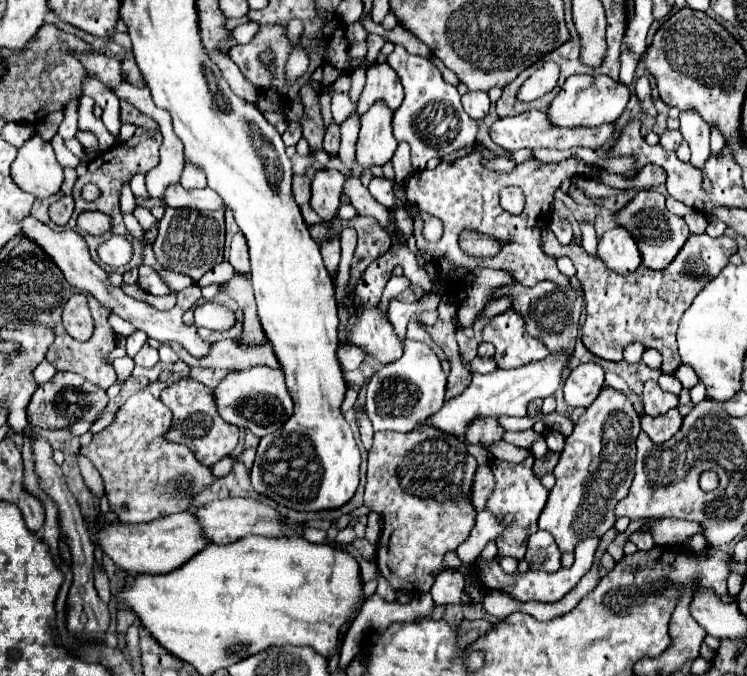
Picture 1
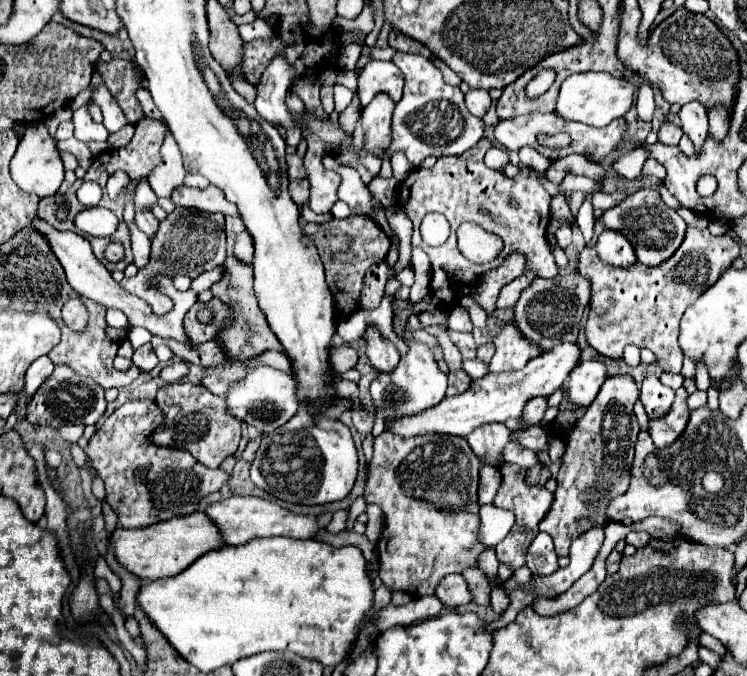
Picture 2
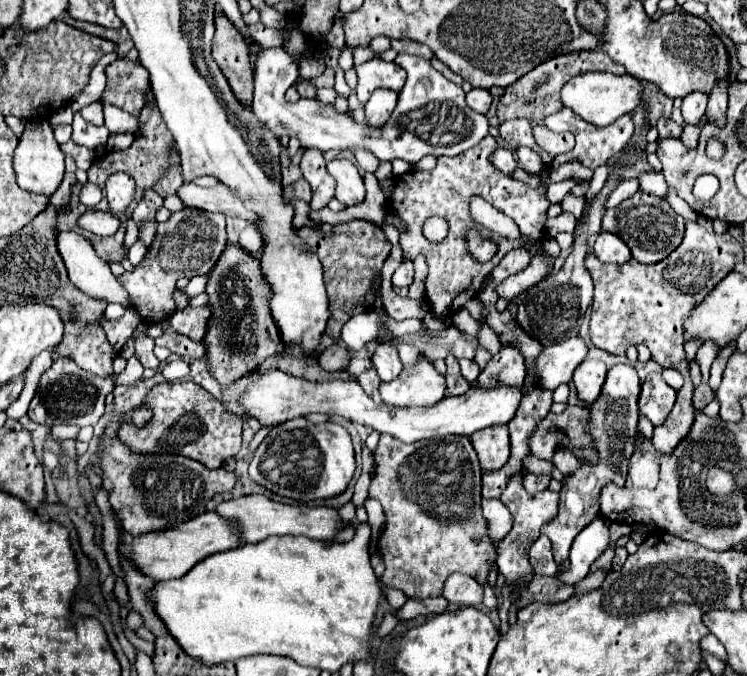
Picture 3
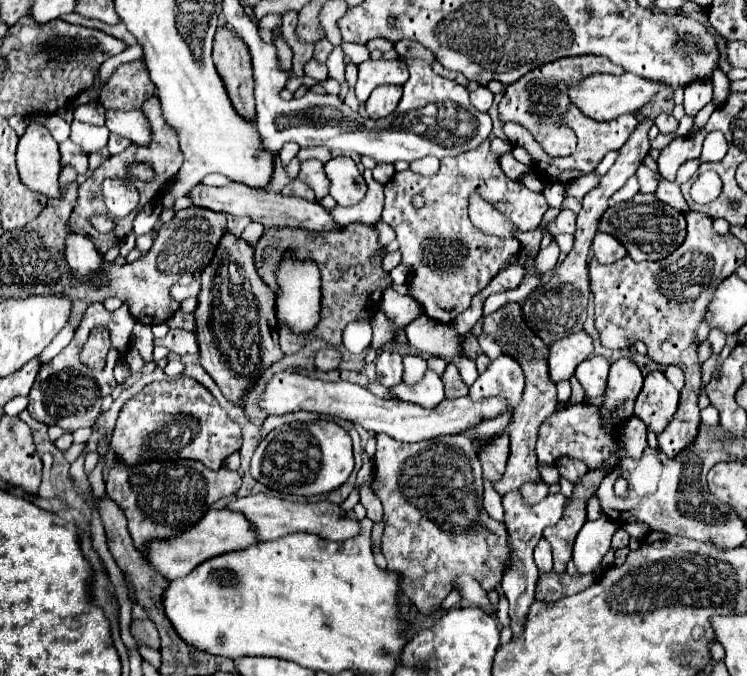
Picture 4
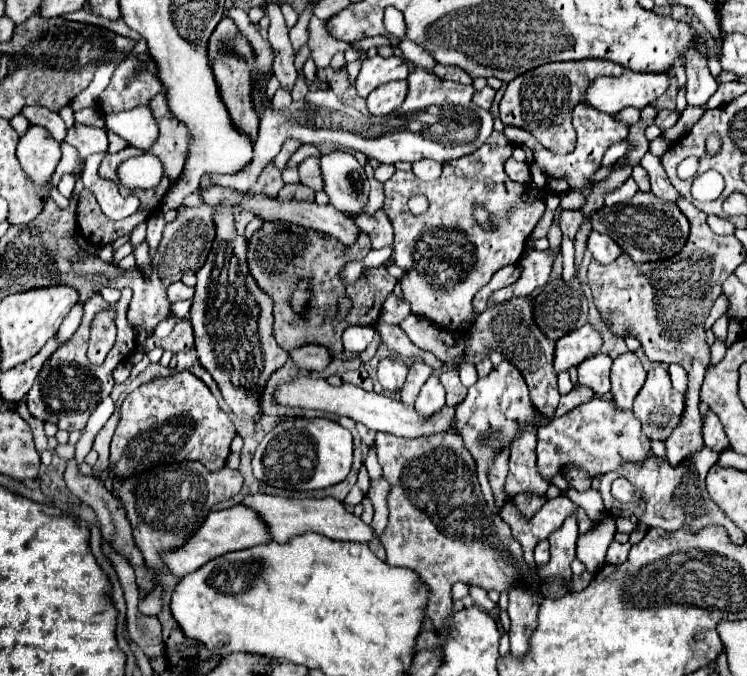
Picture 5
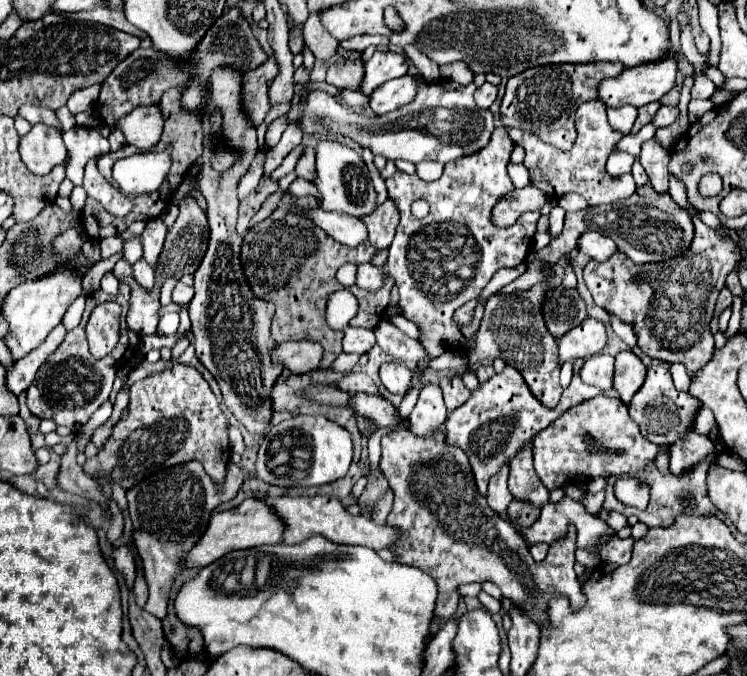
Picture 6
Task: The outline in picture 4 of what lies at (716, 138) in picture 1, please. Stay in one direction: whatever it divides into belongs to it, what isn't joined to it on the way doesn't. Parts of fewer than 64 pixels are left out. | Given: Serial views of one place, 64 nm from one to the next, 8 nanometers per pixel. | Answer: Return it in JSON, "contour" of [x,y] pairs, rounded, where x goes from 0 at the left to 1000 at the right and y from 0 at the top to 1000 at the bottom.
{"contour":[[[956,101],[953,104],[953,121],[956,121],[956,148],[961,157],[967,157],[972,151],[972,142],[975,142],[975,115],[972,109],[964,104],[964,101]]]}

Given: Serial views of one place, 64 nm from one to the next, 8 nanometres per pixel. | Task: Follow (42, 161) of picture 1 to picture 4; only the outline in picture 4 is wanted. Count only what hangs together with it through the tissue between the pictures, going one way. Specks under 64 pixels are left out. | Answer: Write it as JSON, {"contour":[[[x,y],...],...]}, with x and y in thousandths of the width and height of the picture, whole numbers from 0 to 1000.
{"contour":[[[37,183],[32,201],[24,210],[21,240],[27,266],[37,272],[37,278],[62,287],[64,293],[80,293],[78,210],[56,183]]]}

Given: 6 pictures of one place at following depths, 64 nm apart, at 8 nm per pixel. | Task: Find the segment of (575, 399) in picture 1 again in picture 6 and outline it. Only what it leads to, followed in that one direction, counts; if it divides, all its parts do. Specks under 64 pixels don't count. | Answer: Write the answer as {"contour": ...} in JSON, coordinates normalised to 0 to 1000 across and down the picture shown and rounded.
{"contour":[[[798,524],[798,527],[787,530],[776,547],[776,556],[790,571],[817,577],[819,565],[822,565],[822,527]]]}

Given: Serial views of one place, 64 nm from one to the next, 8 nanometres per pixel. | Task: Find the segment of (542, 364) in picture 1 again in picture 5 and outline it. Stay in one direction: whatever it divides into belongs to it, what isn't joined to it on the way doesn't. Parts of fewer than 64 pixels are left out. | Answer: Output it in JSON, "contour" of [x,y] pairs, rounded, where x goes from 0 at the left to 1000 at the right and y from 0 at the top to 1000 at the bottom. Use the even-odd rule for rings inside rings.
{"contour":[[[782,479],[779,485],[758,494],[744,506],[744,527],[742,527],[742,544],[744,550],[760,547],[768,538],[776,538],[779,533],[795,527],[806,512],[806,494],[793,482]],[[396,559],[386,568],[375,568],[369,577],[369,592],[372,592],[372,598],[420,604],[420,607],[431,607],[431,609],[444,609],[450,615],[466,615],[474,624],[482,624],[503,639],[522,639],[527,645],[541,645],[541,648],[573,645],[573,642],[602,636],[605,609],[610,607],[610,604],[594,601],[594,609],[589,609],[589,615],[578,615],[573,621],[565,621],[562,615],[557,615],[554,604],[541,601],[538,595],[525,592],[519,586],[511,586],[503,580],[490,580],[490,577],[471,571],[471,568],[444,571],[436,562],[420,562],[420,559]]]}

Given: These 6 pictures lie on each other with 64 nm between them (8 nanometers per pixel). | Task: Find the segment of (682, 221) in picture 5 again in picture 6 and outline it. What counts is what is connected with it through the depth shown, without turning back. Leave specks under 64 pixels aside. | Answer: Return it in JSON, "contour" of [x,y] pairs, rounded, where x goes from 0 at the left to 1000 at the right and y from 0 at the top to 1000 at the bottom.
{"contour":[[[867,269],[865,275],[851,278],[851,284],[838,296],[827,296],[822,302],[787,305],[787,308],[774,311],[774,314],[758,314],[752,346],[739,352],[731,367],[712,376],[707,382],[707,388],[710,388],[707,402],[701,402],[693,414],[675,423],[669,432],[707,429],[712,420],[720,420],[723,414],[728,414],[723,393],[726,391],[744,391],[750,382],[755,382],[760,373],[766,373],[776,343],[784,343],[784,340],[809,343],[809,349],[814,349],[825,358],[827,373],[838,376],[849,391],[889,388],[897,382],[908,382],[918,373],[918,367],[924,367],[926,352],[929,352],[929,331],[926,331],[926,320],[921,317],[921,311],[908,305],[894,284],[881,287],[873,278],[873,272]]]}

